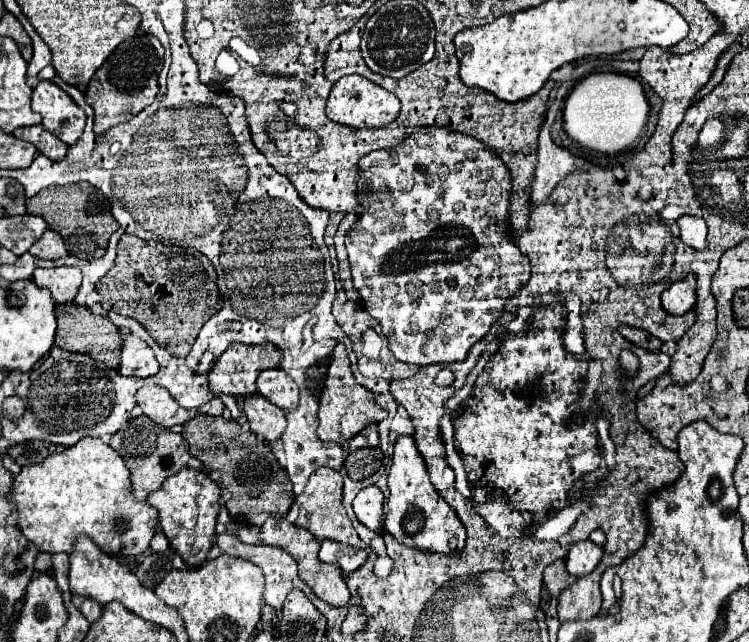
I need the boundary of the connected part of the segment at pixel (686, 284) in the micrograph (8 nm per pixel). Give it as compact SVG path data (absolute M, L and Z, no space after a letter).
M688 274L682 282L672 284L668 290L662 292L662 306L674 314L682 316L688 310L692 310L696 304L696 278L694 274Z

